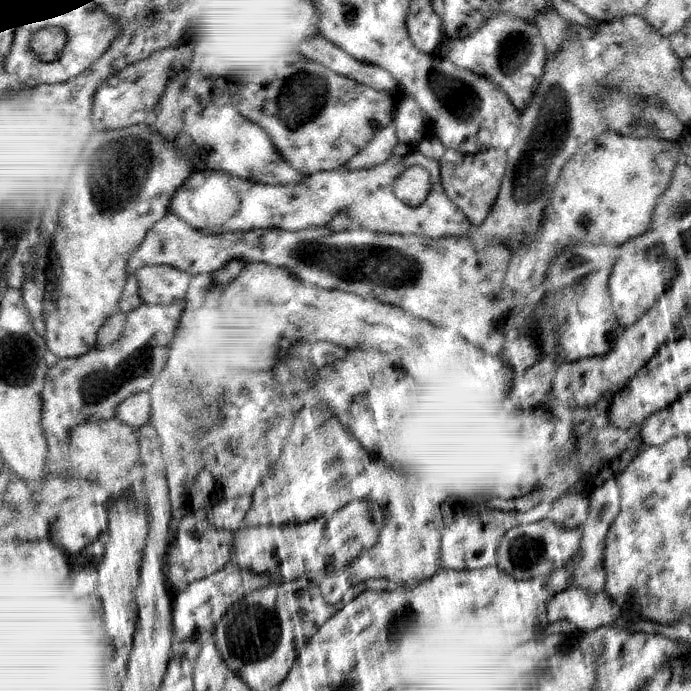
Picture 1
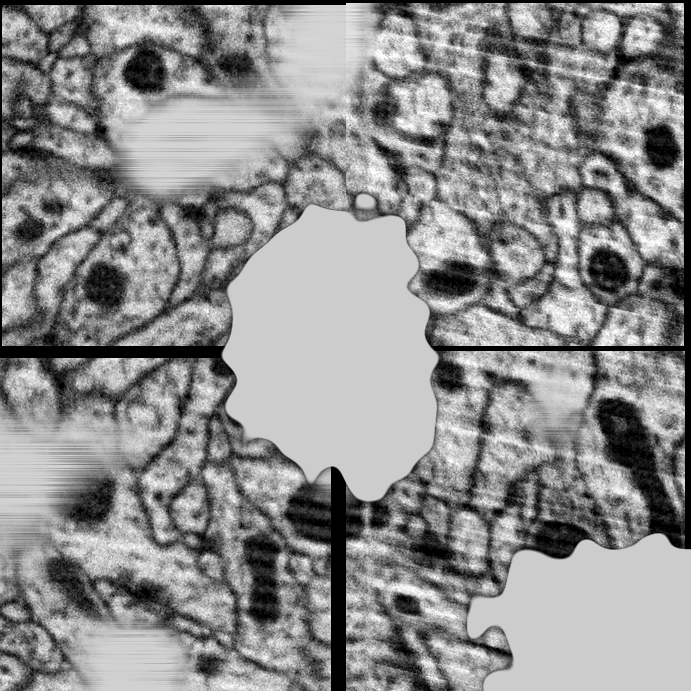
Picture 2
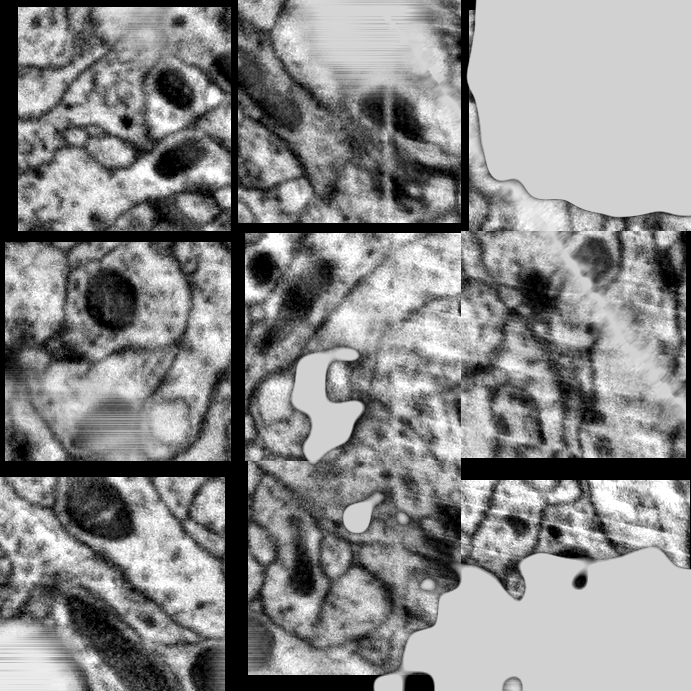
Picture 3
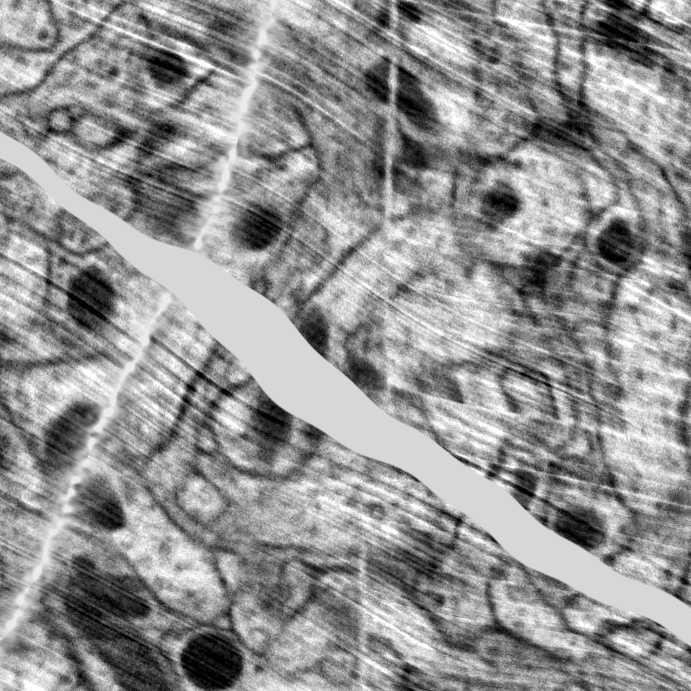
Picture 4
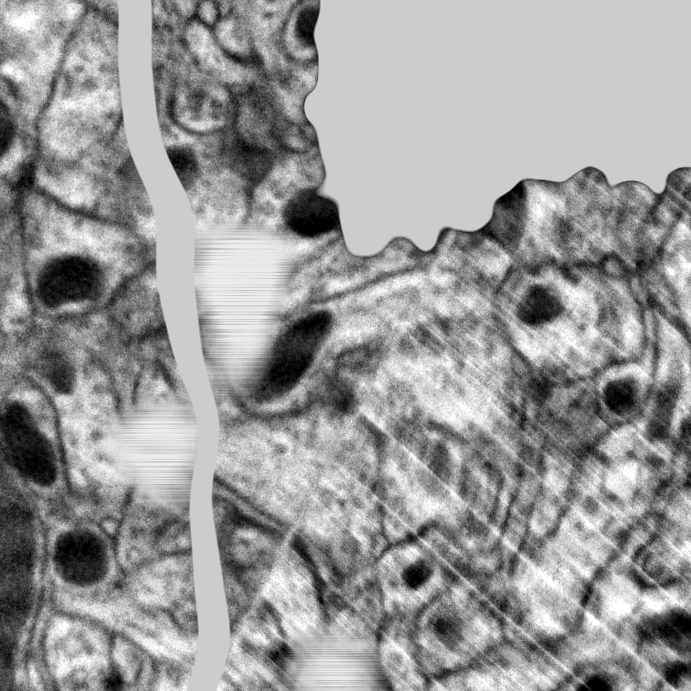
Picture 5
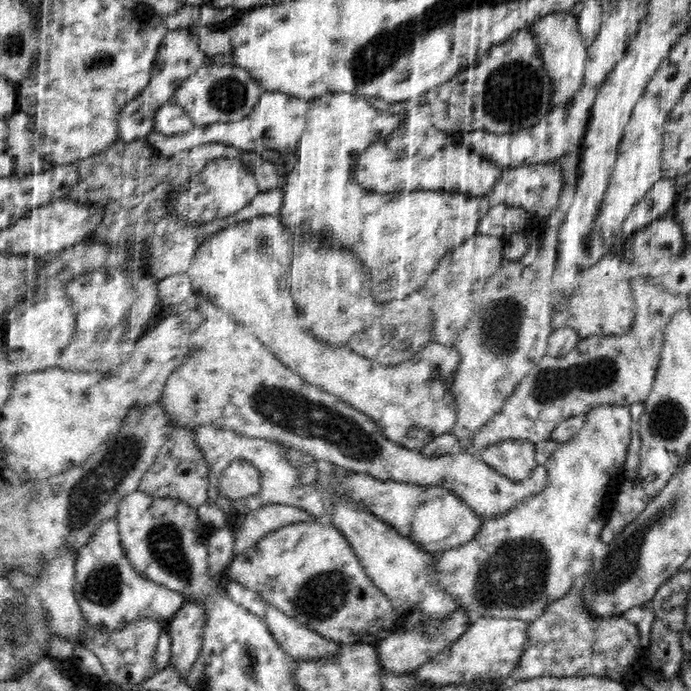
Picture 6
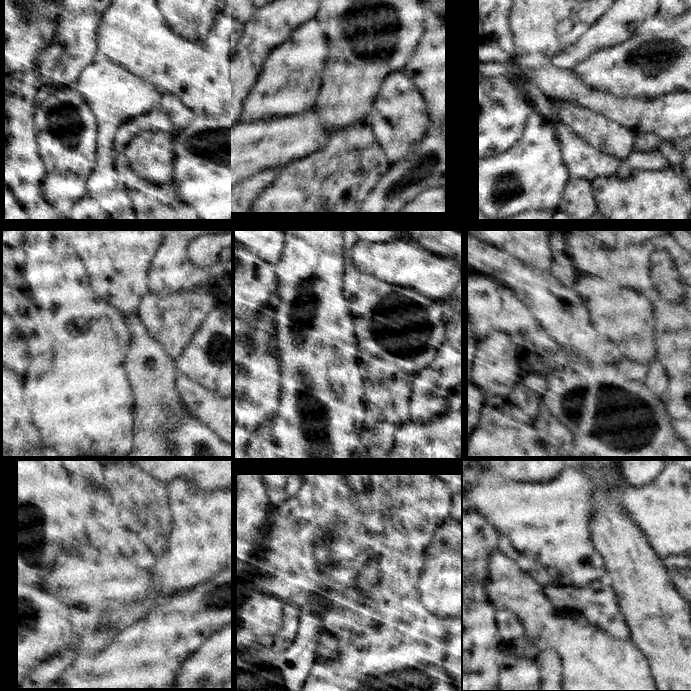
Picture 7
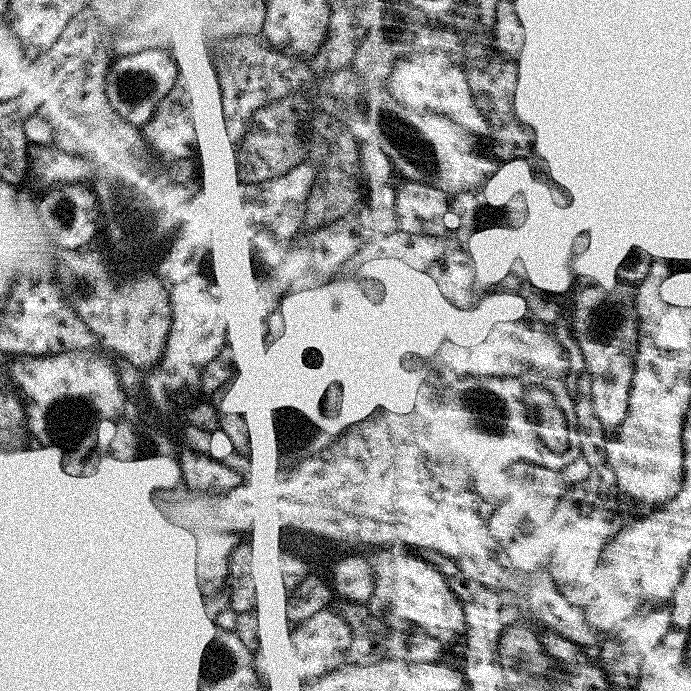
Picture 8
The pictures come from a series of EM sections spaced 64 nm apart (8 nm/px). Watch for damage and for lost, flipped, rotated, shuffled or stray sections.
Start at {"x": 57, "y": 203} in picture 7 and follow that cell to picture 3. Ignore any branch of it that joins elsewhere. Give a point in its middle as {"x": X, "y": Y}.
{"x": 589, "y": 218}

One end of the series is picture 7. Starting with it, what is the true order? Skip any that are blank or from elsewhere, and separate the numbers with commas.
7, 2, 6, 1, 3, 4, 5, 8

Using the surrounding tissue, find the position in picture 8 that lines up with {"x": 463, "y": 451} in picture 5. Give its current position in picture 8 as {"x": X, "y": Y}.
{"x": 502, "y": 383}

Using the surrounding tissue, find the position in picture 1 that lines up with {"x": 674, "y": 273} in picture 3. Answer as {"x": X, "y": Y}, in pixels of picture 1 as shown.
{"x": 544, "y": 627}

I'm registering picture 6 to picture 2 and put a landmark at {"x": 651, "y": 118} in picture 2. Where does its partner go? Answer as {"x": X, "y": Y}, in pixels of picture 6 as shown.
{"x": 69, "y": 71}

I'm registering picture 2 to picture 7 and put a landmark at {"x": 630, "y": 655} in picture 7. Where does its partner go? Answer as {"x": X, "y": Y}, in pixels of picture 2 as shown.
{"x": 85, "y": 562}

